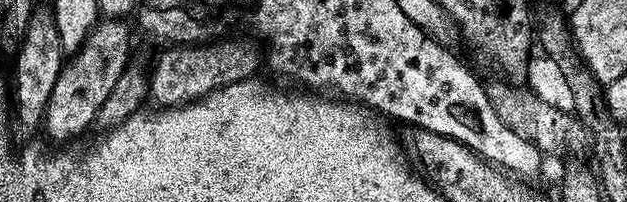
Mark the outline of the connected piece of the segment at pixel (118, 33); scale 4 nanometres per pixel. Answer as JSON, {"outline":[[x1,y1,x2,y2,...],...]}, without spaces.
{"outline":[[103,19,92,29,91,34,85,39,85,43,79,48,64,64,63,70,57,75,57,83,53,83,53,95,49,95,47,110,43,113,42,128,47,129,47,133,55,141,71,141,74,137,79,137,87,128,95,125,97,111,101,111,101,103,109,99,109,91,113,91,113,86,117,84,117,79,121,79,123,72,129,68,127,61,131,57,131,33,123,26,124,22,119,19]]}

